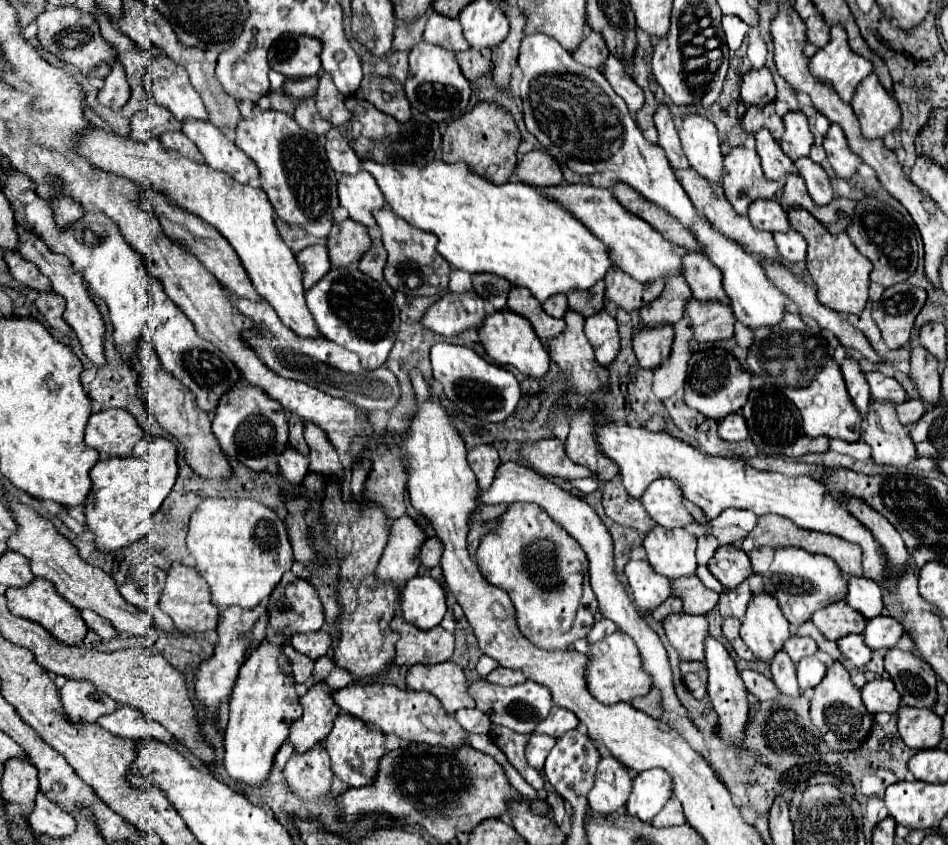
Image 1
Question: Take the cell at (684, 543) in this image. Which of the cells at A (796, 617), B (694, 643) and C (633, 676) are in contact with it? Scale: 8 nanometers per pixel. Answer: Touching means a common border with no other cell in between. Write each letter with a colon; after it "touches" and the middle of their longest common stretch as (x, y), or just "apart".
A: apart
B: apart
C: apart

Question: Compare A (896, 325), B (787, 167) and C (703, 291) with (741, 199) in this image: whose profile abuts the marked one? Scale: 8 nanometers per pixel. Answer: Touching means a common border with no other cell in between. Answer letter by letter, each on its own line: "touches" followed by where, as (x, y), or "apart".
A: apart
B: touches (763, 171)
C: apart

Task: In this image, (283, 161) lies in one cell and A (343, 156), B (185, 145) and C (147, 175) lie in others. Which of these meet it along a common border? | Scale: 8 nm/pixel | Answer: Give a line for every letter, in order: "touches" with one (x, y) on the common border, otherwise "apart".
A: touches (327, 158)
B: apart
C: touches (269, 201)

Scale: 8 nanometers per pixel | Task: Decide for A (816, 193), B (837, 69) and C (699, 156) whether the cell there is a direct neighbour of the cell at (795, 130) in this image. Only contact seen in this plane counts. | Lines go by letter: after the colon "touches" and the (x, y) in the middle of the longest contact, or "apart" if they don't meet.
A: touches (800, 158)
B: apart
C: apart

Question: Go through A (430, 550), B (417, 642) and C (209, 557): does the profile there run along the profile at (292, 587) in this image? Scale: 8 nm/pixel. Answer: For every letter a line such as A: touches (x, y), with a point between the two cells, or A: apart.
A: apart
B: apart
C: touches (277, 585)

